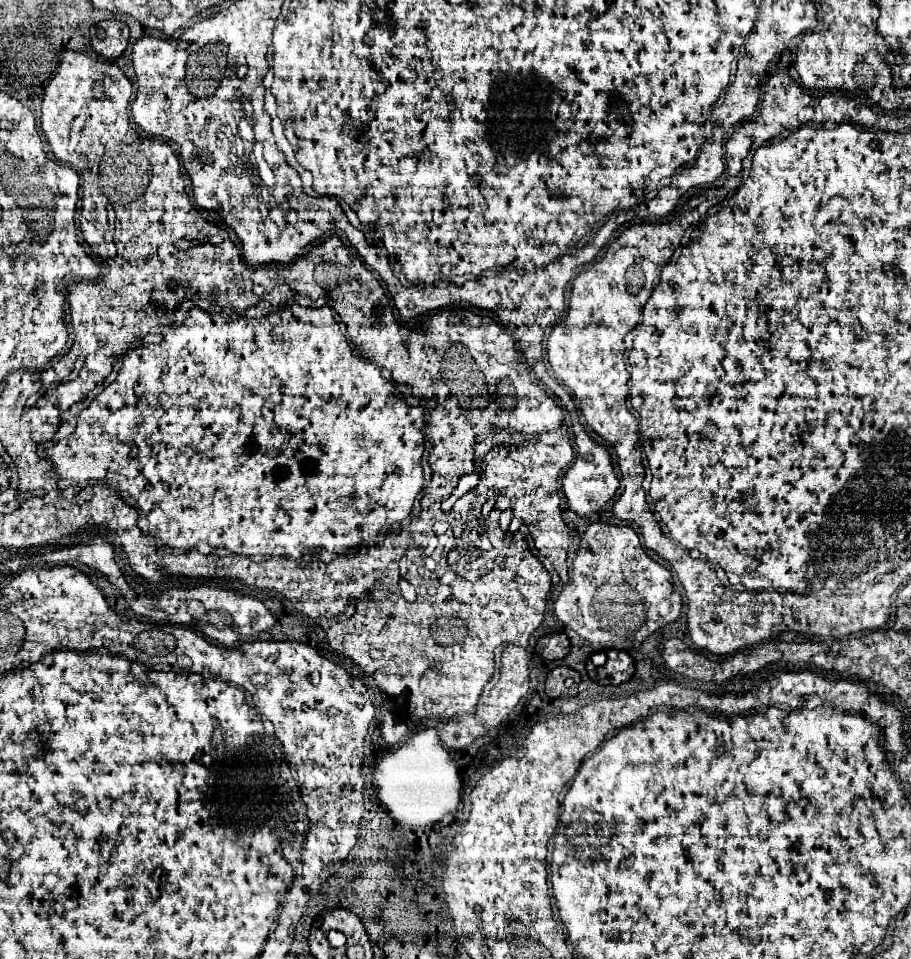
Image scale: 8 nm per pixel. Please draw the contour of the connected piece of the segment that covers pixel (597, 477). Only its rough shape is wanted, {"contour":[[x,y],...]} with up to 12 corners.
{"contour":[[584,429],[562,479],[568,507],[600,511],[620,481],[612,457]]}

